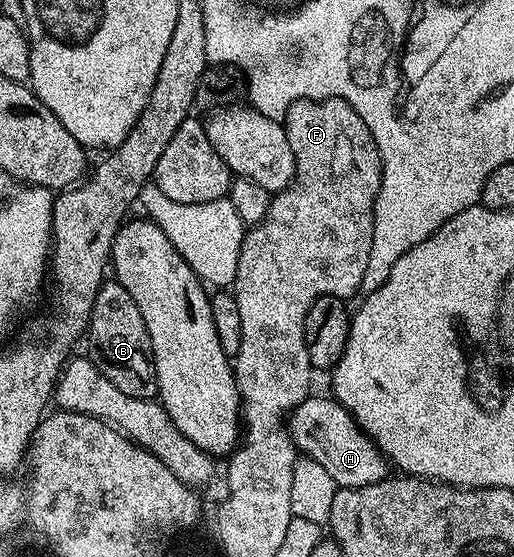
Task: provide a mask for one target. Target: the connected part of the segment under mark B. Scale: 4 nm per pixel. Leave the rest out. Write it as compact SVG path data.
M106 281L96 293L96 301L90 310L88 340L90 351L88 358L120 389L120 393L128 393L128 397L137 399L158 399L158 382L156 381L156 365L152 353L152 341L148 337L148 325L144 325L144 317L136 301L132 301L132 293L124 289L116 281Z

